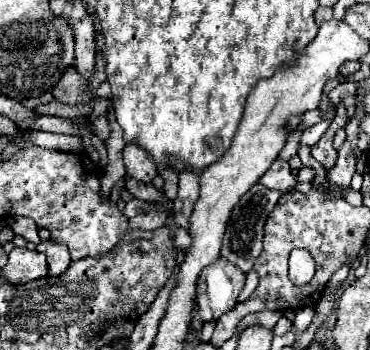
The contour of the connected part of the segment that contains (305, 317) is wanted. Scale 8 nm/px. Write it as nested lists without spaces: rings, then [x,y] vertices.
[[[299,308],[297,310],[297,316],[295,316],[295,322],[293,324],[299,328],[299,334],[313,322],[313,314],[315,314],[313,308]]]

